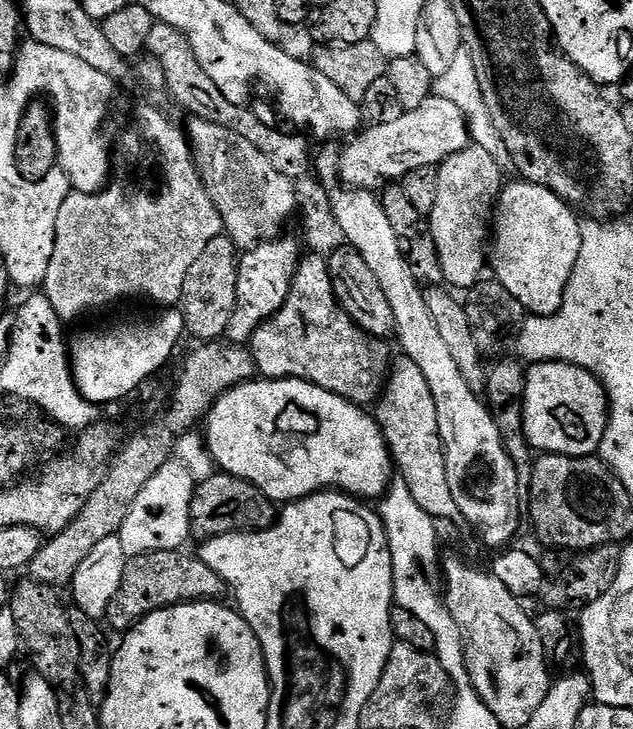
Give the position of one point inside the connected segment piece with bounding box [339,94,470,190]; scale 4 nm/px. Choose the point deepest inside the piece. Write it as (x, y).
(424, 137)

